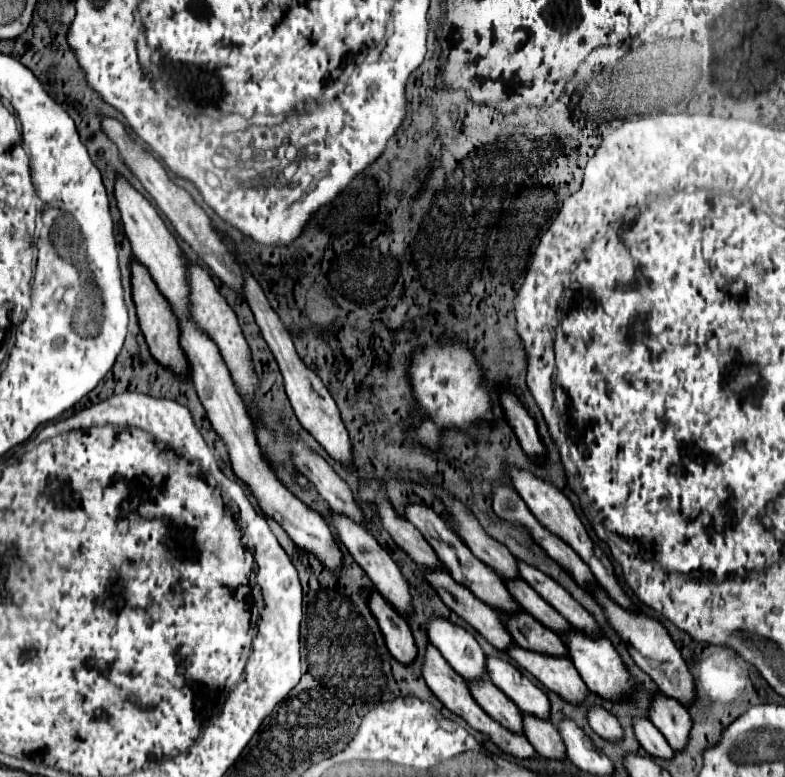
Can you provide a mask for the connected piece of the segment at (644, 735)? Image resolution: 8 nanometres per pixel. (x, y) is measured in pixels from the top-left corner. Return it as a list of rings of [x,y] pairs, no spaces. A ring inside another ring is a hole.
[[[648,719],[634,721],[634,733],[648,755],[658,757],[658,759],[670,759],[670,755],[674,755],[672,747],[666,743],[662,733]]]

